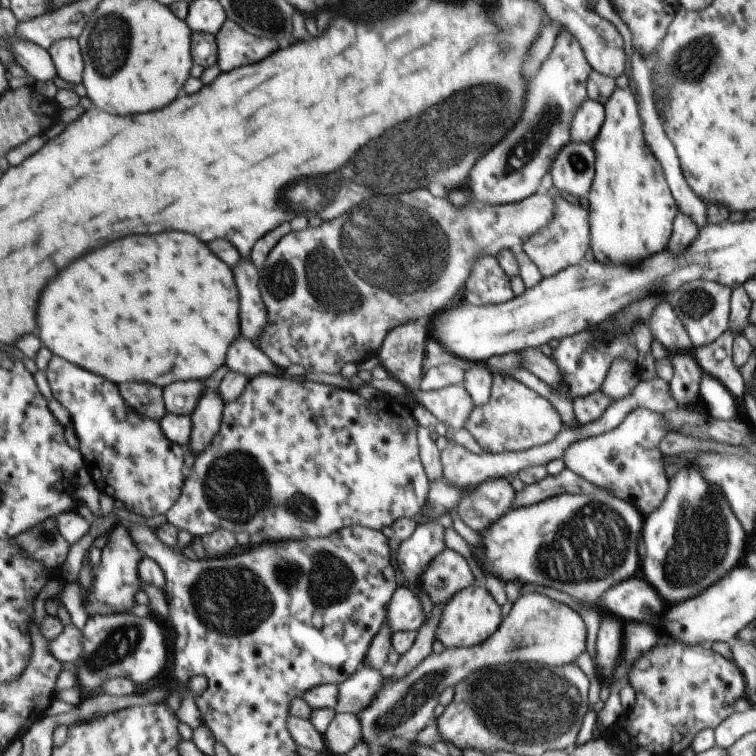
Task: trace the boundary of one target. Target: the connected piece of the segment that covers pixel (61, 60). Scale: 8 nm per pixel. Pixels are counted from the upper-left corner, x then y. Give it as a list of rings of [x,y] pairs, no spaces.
[[[79,38],[59,40],[49,51],[61,78],[74,85],[84,82],[87,74],[87,58]]]

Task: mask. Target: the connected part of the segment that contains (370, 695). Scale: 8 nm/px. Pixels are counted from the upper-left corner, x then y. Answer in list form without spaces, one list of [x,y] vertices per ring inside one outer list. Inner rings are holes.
[[[362,664],[352,677],[338,686],[339,704],[334,711],[338,714],[358,715],[378,696],[385,681],[386,679],[375,667]]]

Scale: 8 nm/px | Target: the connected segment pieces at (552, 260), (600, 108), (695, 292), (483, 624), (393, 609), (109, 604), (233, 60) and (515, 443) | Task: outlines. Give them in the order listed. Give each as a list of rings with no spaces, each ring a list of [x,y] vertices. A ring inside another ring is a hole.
[[[561,195],[554,199],[554,220],[550,225],[536,230],[536,233],[521,247],[526,256],[538,267],[543,277],[551,277],[569,266],[579,265],[580,261],[584,260],[586,251],[591,247],[590,209],[585,209],[581,204],[573,205]]]
[[[594,100],[584,101],[571,126],[574,143],[591,143],[599,136],[606,120],[606,107]]]
[[[695,280],[680,286],[670,294],[670,304],[678,318],[682,320],[693,349],[708,346],[714,342],[728,328],[728,314],[731,314],[731,297],[733,289],[724,286],[723,283],[712,282],[712,280]]]
[[[472,584],[452,596],[440,612],[440,622],[436,628],[436,636],[445,648],[468,647],[482,644],[499,629],[502,622],[500,604],[488,594],[485,586]]]
[[[400,586],[395,596],[391,598],[390,609],[387,613],[386,624],[392,635],[404,631],[417,632],[426,620],[422,601],[423,599],[416,596],[410,588]]]
[[[119,523],[109,531],[110,543],[103,549],[103,559],[100,566],[94,567],[96,580],[94,586],[86,592],[86,608],[92,617],[96,614],[124,614],[132,613],[132,608],[138,604],[136,594],[143,590],[143,580],[140,572],[140,563],[145,555],[132,534],[131,524]]]
[[[226,19],[215,34],[219,46],[219,67],[228,72],[232,68],[258,62],[278,50],[278,42],[250,34],[243,27]]]
[[[504,373],[493,374],[491,394],[486,404],[474,406],[470,420],[464,426],[485,453],[523,451],[543,445],[556,438],[566,426],[554,406],[542,395],[530,390],[516,378]]]

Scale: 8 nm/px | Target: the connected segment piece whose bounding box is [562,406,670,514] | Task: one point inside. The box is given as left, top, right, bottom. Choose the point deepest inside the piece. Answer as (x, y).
(626, 460)

